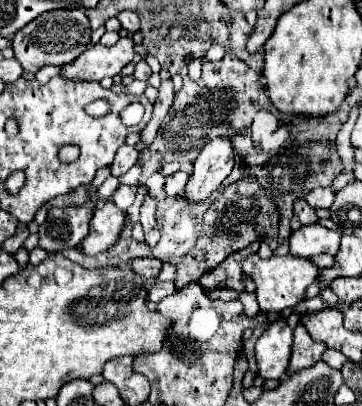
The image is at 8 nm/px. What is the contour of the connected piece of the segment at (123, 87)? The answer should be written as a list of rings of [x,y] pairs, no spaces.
[[[122,78],[121,83],[113,82],[110,90],[115,94],[132,94],[139,96],[144,94],[144,91],[147,87],[147,82],[134,80],[133,78]]]

